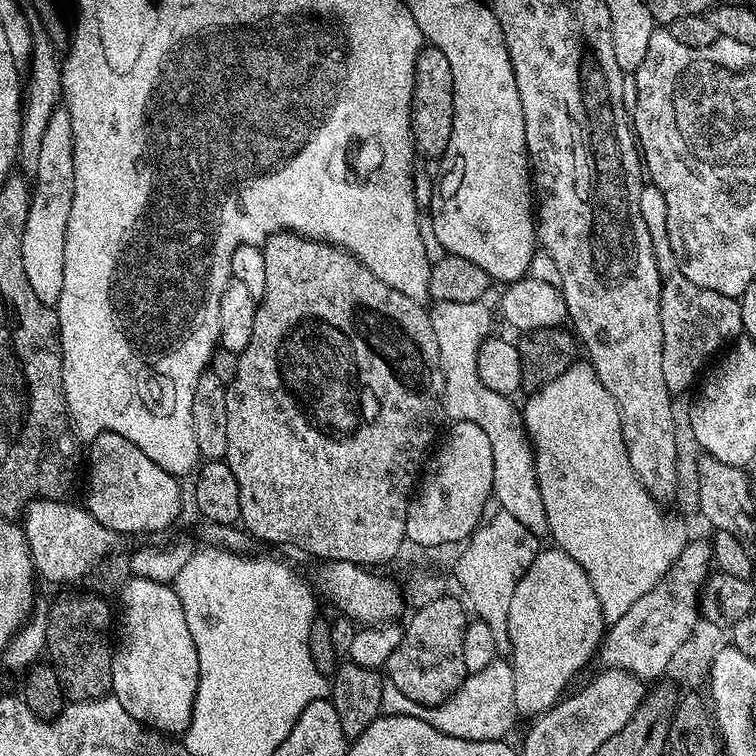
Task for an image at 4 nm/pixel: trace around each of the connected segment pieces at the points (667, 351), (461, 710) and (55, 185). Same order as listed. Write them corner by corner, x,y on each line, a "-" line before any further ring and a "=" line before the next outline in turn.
648,182
641,187
638,211
642,214
642,222
646,222
646,230
650,230
650,242
654,246
654,258
658,262
660,275
662,378
666,378
669,392
679,394
686,391
692,383
695,385
713,357
727,349
743,333
742,310
737,297
694,286
694,282
690,282
690,278
682,274
674,246
670,246
670,234
666,230
666,198
656,184
=
497,658
490,666
486,666
486,670
478,670
468,675
449,700
429,708
414,702
414,698
406,698
406,694
402,694
398,686
385,682
382,686
380,711
386,716
418,718
434,726
434,730
450,734
454,738
466,738
474,742
503,740
509,735
507,732
515,726
516,720
518,721
511,663
507,659
=
57,106
50,115
50,122
42,137
38,168
31,190
32,201
26,218
26,230
22,230
22,266
26,266
30,290
38,294
43,304
54,306
62,294
66,266
66,222
70,222
70,206
74,202
74,142
70,114
63,106

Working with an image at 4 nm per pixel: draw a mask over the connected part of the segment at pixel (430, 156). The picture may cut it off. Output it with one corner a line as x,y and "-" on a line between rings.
425,46
421,48
418,54
418,62
414,66
414,90
412,91
412,146
417,157
422,157
425,161
436,162
444,155
446,146
450,146
450,130
454,130
454,74
450,74
450,61
446,59
446,54
442,50

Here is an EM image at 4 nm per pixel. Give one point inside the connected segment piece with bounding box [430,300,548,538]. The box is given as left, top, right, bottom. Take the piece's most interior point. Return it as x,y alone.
460,328

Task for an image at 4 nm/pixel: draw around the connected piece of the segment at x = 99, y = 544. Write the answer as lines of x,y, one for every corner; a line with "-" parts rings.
34,500
22,513
22,527
39,579
52,584
83,581
104,556
117,551
118,535
102,526
84,506
68,500

